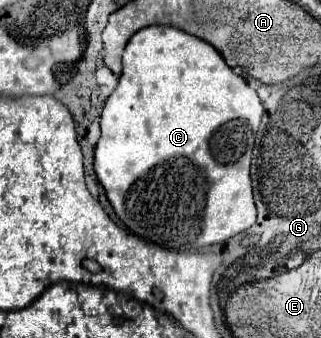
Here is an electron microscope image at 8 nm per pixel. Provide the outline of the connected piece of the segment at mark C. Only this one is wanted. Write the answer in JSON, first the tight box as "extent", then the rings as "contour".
{"extent":[95,25,263,249],"contour":[[[151,25],[137,31],[123,55],[123,73],[101,113],[95,175],[125,227],[165,249],[199,249],[247,231],[257,217],[251,189],[251,151],[263,115],[257,91],[233,73],[217,49],[181,29]]]}

